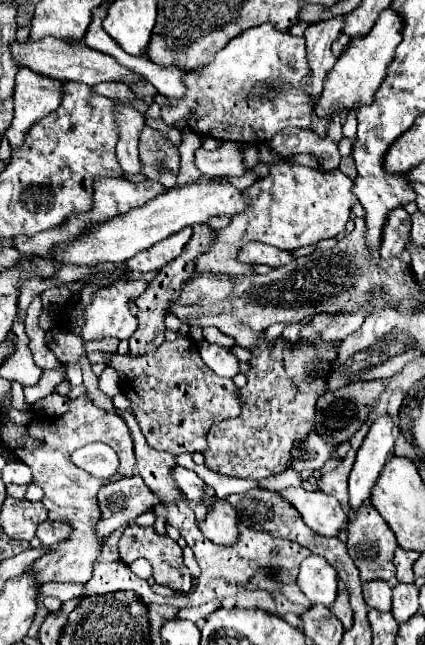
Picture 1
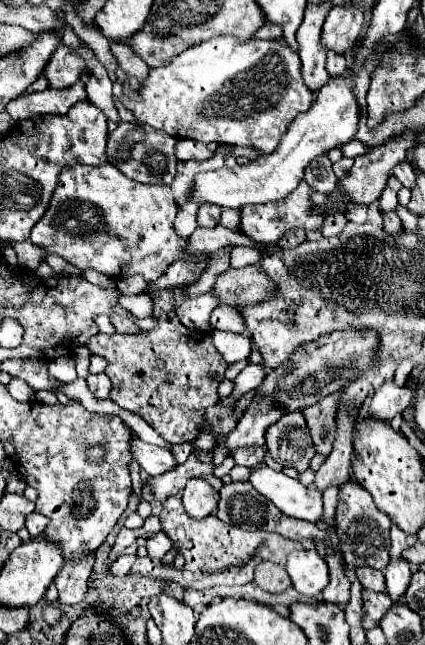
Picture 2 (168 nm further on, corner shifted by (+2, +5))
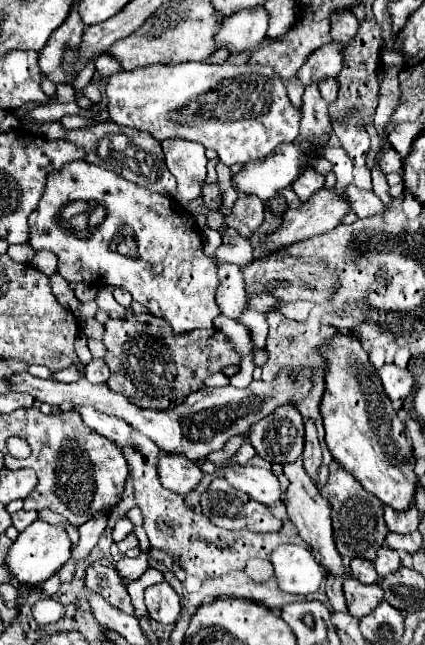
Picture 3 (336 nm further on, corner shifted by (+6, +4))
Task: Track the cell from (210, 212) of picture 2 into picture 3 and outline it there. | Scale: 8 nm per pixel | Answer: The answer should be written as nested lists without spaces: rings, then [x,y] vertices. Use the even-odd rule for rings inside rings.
[[[219,182],[205,184],[201,196],[203,196],[203,202],[205,202],[205,206],[207,206],[209,210],[217,210],[217,208],[221,206],[221,202],[223,202],[223,198],[221,198],[221,190],[219,190]]]

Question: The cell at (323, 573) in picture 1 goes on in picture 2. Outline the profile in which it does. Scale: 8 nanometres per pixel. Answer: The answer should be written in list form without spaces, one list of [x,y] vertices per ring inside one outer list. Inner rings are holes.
[[[315,549],[293,551],[287,559],[287,573],[293,587],[307,597],[321,595],[321,591],[329,585],[327,563]]]

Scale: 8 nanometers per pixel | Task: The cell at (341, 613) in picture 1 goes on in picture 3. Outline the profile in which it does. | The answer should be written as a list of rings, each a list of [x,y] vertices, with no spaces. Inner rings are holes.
[[[297,458],[295,462],[283,462],[283,474],[289,478],[289,488],[285,490],[285,506],[287,506],[287,516],[293,522],[293,526],[297,528],[299,536],[317,552],[323,568],[329,574],[343,574],[343,564],[341,564],[341,556],[335,548],[333,542],[333,528],[331,528],[331,508],[329,502],[325,498],[321,498],[317,486],[309,480],[309,474],[303,468],[301,458]]]

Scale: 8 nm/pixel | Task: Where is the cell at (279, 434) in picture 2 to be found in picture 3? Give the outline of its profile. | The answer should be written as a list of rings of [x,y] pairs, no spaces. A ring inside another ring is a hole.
[[[283,404],[249,428],[249,442],[269,462],[295,460],[303,452],[303,416],[295,406]]]

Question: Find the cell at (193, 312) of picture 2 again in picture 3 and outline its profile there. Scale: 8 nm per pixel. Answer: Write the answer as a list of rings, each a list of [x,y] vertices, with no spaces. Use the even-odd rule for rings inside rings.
[[[77,160],[77,162],[69,162],[61,172],[51,172],[47,176],[47,184],[45,184],[45,192],[35,208],[35,212],[29,216],[29,226],[31,226],[31,238],[29,238],[29,244],[31,248],[37,252],[37,250],[51,250],[57,258],[59,258],[59,268],[57,272],[67,280],[67,282],[85,282],[85,284],[95,284],[95,286],[113,286],[113,288],[123,288],[127,290],[135,302],[139,302],[141,306],[149,308],[149,312],[153,316],[159,316],[159,318],[165,318],[173,332],[177,334],[185,334],[185,332],[193,332],[197,328],[213,328],[213,318],[219,314],[219,306],[215,304],[215,292],[217,292],[217,286],[219,286],[219,278],[217,278],[217,264],[201,250],[203,248],[203,236],[201,236],[201,230],[197,228],[195,230],[195,222],[191,218],[191,214],[181,206],[181,214],[177,210],[177,204],[173,198],[169,196],[161,196],[157,192],[149,192],[101,166],[95,166],[95,164],[89,164],[85,160]]]

